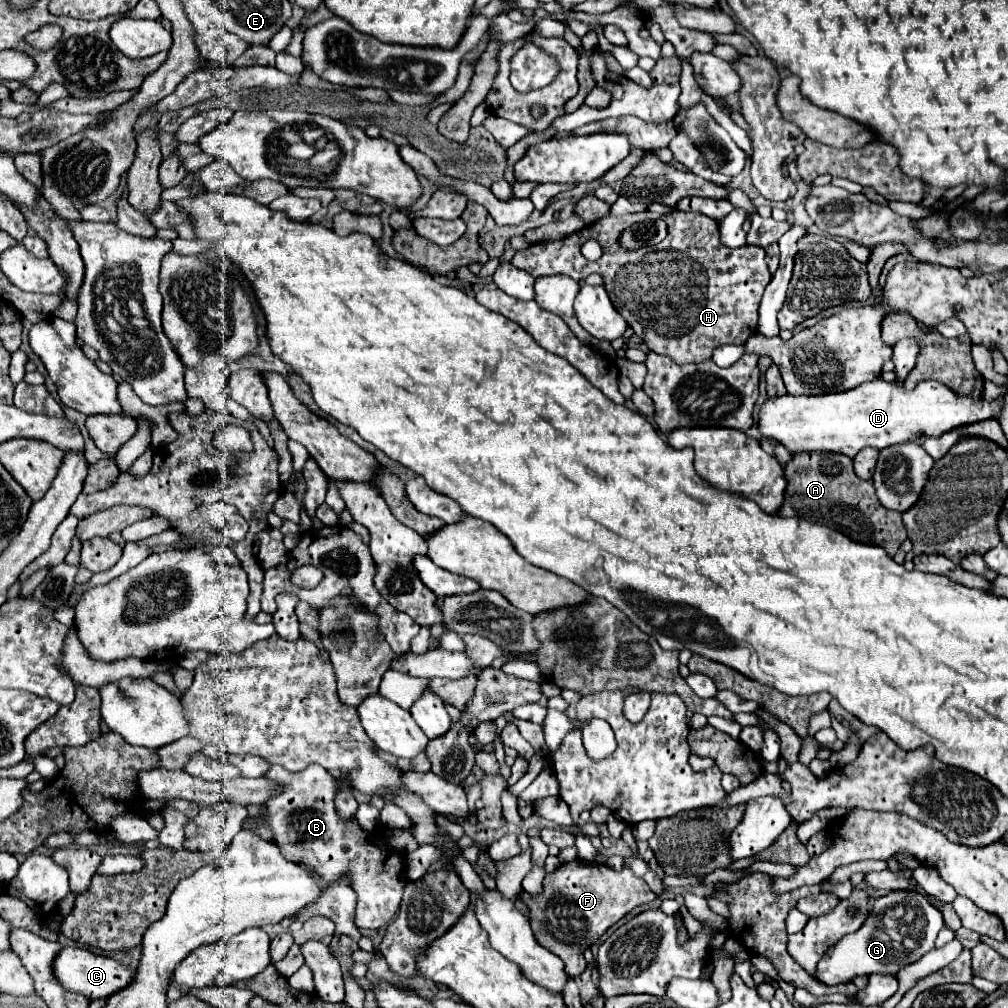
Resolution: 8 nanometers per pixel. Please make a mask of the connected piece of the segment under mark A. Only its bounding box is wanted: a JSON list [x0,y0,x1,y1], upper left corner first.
[780,452,906,556]

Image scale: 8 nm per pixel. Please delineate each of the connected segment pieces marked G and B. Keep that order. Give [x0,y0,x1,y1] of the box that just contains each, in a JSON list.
[[816,890,944,984],[260,764,408,928]]

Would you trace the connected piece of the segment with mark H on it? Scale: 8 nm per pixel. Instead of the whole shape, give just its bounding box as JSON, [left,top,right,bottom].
[512,210,772,364]

